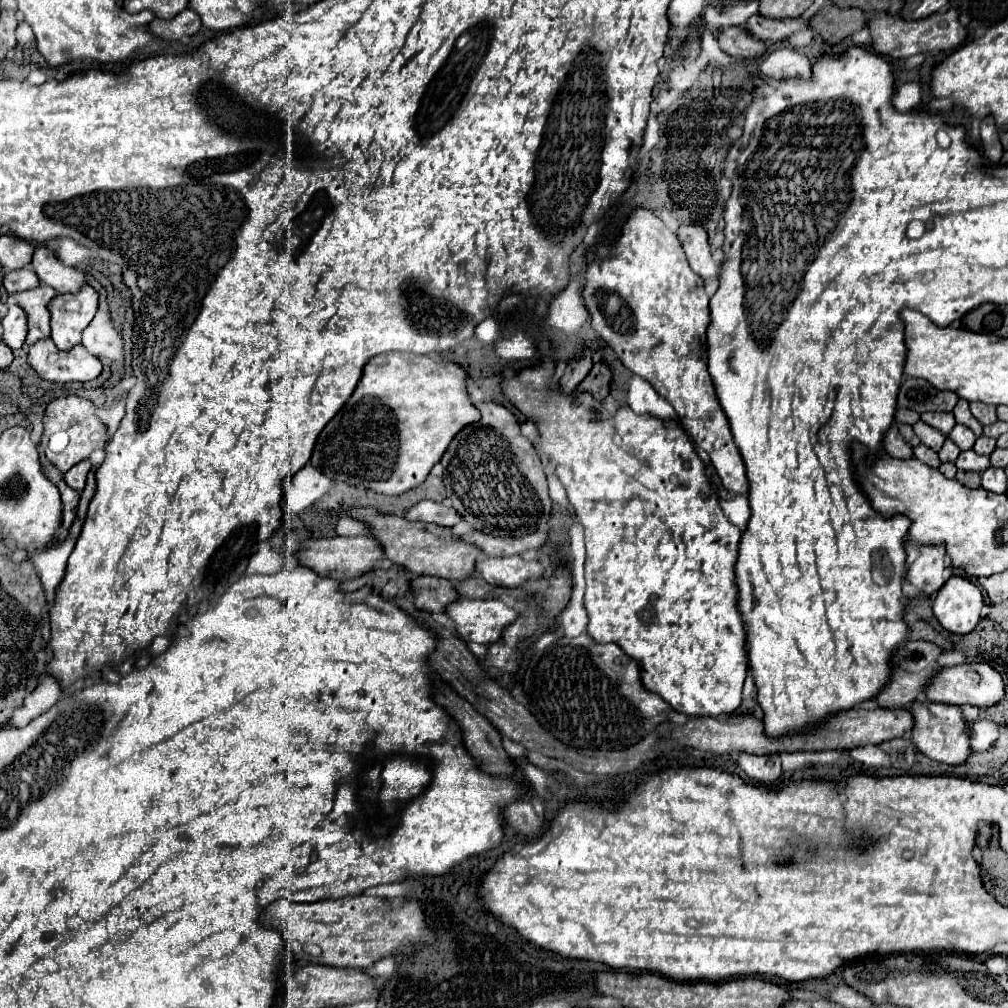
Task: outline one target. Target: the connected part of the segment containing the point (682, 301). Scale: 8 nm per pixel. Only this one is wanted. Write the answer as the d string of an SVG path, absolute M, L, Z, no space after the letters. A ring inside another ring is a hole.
M634 209L614 245L598 245L594 251L588 251L586 287L582 297L592 315L594 331L614 349L614 353L632 373L652 383L652 387L676 409L682 429L694 439L696 447L708 453L710 463L714 465L714 469L722 479L722 485L730 493L748 495L744 461L734 443L728 417L716 397L712 377L708 373L706 329L710 323L710 307L708 307L710 297L704 291L704 281L696 273L704 281L716 279L720 275L720 265L714 263L710 255L706 231L698 225L680 225L676 237L660 221L660 217L654 215L654 211Z

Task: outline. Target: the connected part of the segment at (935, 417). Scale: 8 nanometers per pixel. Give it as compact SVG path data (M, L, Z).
M922 413L922 421L928 423L930 427L938 429L944 435L948 435L952 431L952 427L956 425L952 413Z

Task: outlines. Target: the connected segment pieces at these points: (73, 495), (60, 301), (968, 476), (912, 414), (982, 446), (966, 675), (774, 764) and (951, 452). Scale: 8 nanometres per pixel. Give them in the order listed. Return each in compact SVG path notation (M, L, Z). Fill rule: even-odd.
M64 481L58 483L58 489L60 489L60 497L62 497L62 527L70 529L70 525L76 517L76 507L78 507L80 493L70 489Z
M82 285L78 293L54 295L48 303L50 337L62 351L80 343L82 331L90 325L98 309L98 293L90 285Z
M958 471L956 473L956 479L962 485L966 485L966 487L972 487L972 489L980 487L980 473L974 473L974 471Z
M898 409L896 411L896 421L898 423L906 423L906 425L914 425L916 421L920 421L920 415L912 409Z
M982 435L982 437L978 437L978 439L976 439L974 451L976 451L978 455L990 455L994 449L996 449L996 439L986 437L986 435Z
M972 663L972 665L954 665L954 667L940 667L938 673L926 685L924 695L936 703L948 705L964 705L970 703L974 707L990 707L1004 697L1004 681L998 671L994 671L988 663Z
M740 753L738 765L750 779L760 781L762 785L774 783L780 777L780 753L774 753L774 755Z
M946 439L946 443L944 443L944 447L940 449L940 461L942 463L946 463L946 461L956 461L958 459L958 455L960 455L960 449L958 449L958 445L954 445L950 439Z

